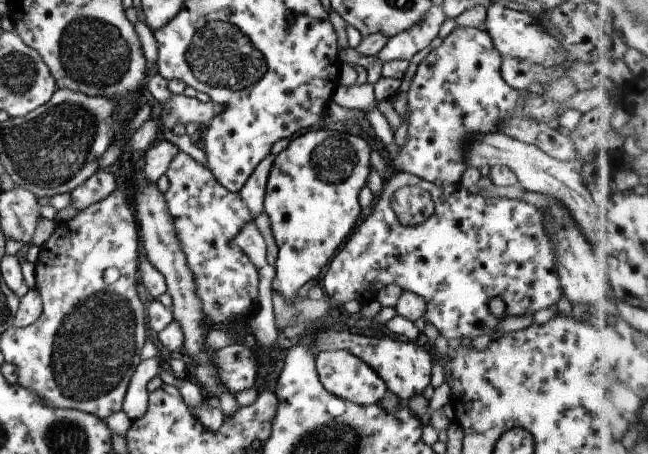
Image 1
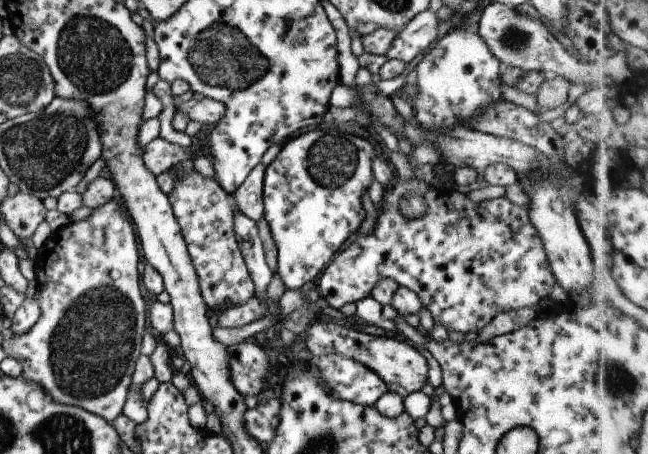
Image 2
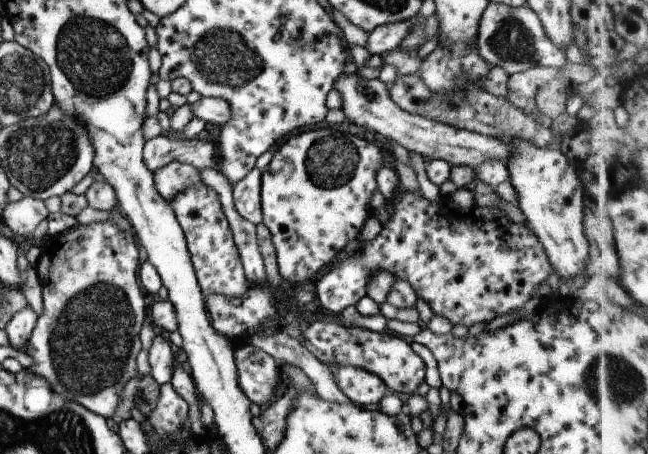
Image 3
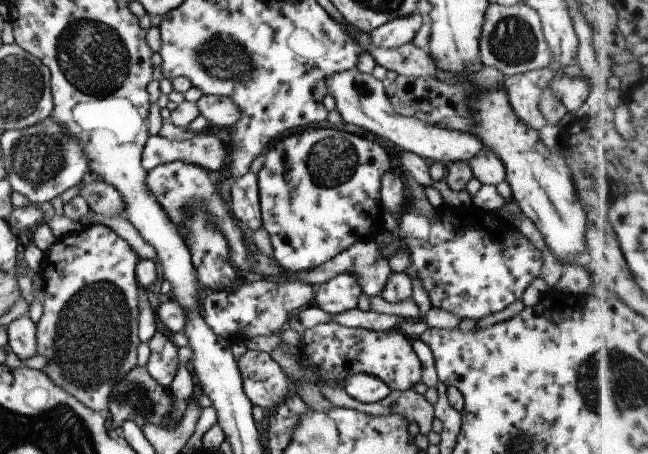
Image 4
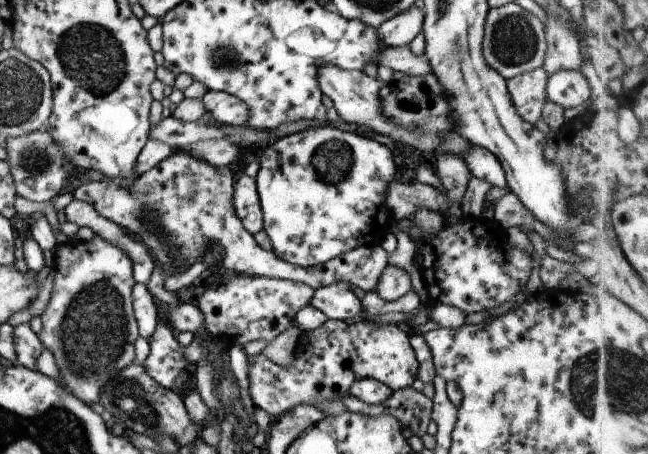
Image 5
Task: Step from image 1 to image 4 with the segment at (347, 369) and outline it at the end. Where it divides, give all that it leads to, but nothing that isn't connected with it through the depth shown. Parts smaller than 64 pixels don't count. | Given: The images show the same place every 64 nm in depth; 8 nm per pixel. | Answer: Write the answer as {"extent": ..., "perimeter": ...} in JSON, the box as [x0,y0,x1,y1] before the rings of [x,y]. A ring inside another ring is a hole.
{"extent":[341,374,390,403],"perimeter":[[[347,374],[341,382],[347,396],[362,403],[375,403],[383,400],[390,389],[381,380],[368,374]]]}

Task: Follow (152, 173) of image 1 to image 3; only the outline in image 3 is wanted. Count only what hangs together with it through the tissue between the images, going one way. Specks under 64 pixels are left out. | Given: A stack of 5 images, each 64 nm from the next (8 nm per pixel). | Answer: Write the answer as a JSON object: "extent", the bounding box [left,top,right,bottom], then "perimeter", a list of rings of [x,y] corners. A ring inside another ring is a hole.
{"extent":[142,135,216,172],"perimeter":[[[157,135],[146,140],[142,146],[142,161],[149,172],[155,172],[170,162],[185,163],[201,170],[215,168],[216,144],[195,138],[169,140]]]}

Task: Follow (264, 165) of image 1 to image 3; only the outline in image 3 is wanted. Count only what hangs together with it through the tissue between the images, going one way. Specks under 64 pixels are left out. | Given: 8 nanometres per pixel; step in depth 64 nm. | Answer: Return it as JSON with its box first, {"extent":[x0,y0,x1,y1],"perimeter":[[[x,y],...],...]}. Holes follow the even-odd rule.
{"extent":[232,167,261,226],"perimeter":[[[253,167],[239,182],[232,186],[233,206],[237,214],[254,226],[261,223],[260,205],[260,174],[261,171]]]}

